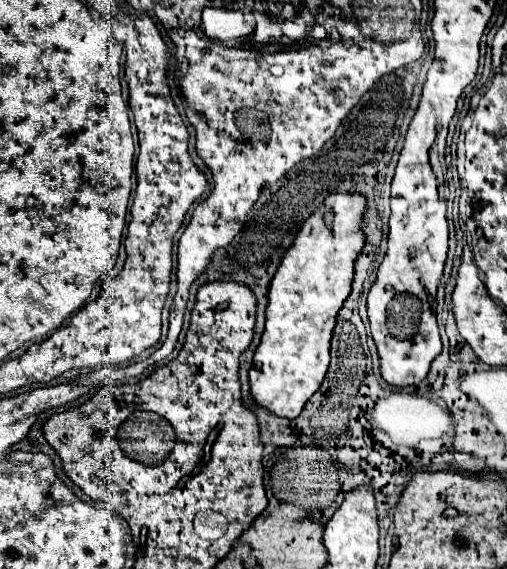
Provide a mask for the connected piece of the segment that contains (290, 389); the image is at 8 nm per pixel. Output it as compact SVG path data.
M347 193L329 195L325 203L317 209L317 213L313 213L301 225L297 239L285 253L271 281L269 305L265 311L265 331L255 351L253 367L249 371L249 385L251 385L251 399L261 409L277 417L295 419L325 379L325 373L329 367L329 343L335 327L335 317L351 291L353 263L365 243L363 231L359 225L363 217L363 209L365 209L365 199L361 195L347 195Z

